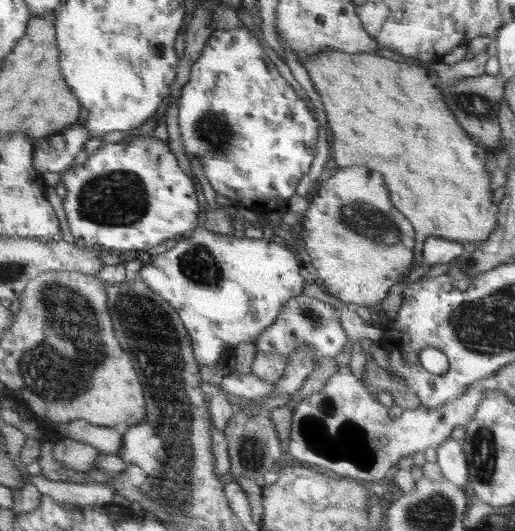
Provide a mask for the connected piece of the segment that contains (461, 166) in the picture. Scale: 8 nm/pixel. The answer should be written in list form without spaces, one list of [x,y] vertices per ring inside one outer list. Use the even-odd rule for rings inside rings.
[[[325,49],[314,57],[300,60],[309,74],[311,82],[327,114],[327,124],[333,134],[331,152],[337,168],[367,166],[383,174],[384,185],[389,190],[393,206],[403,214],[415,229],[415,248],[413,269],[399,284],[391,286],[386,298],[381,301],[382,312],[389,321],[395,316],[402,304],[404,288],[417,282],[426,272],[423,267],[423,245],[430,237],[448,239],[466,244],[479,244],[491,236],[496,227],[498,207],[492,203],[493,188],[491,175],[485,171],[486,149],[473,140],[462,126],[451,116],[441,100],[443,84],[434,69],[419,68],[411,64],[399,64],[387,60],[377,53],[358,52],[355,54]]]

